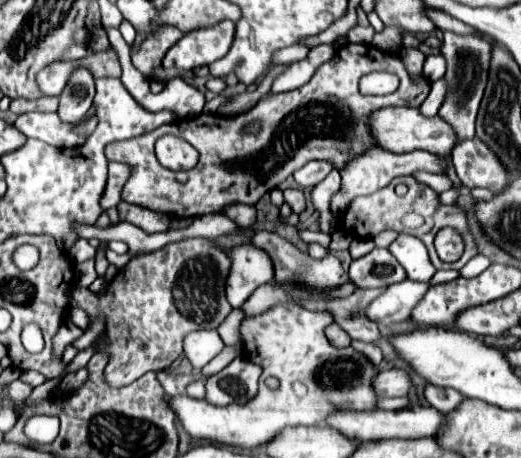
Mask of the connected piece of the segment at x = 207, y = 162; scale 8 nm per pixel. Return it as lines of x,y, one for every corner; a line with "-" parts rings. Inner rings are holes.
345,44
345,46
337,48
335,56
331,60
327,60
325,64
321,64
317,68
317,72
313,74
313,78
297,90
283,92
283,94
265,94
257,102
257,106
253,106
249,112
243,112
239,116
201,114
199,118
179,120
179,124
173,122
173,124
159,126
157,130
143,134
139,138
129,138
129,140
109,144
105,148
105,155
110,162
125,162
125,164
133,166
129,184
125,184
125,188
123,188
125,202
145,206
145,208
151,208
157,212
169,212
169,214
175,214
181,218
195,218
195,216
203,216
203,214
223,212
223,208
227,204
235,204
235,202
255,204
267,190
277,188
277,184
281,184
287,176
291,176
295,172
295,168
301,168
309,160
329,160
337,168
343,168
343,164
347,164
349,158
359,156
367,148
375,146
373,138
369,136
369,128
367,128
369,112
373,112
375,108
383,108
383,106
419,108
421,102
427,98
427,94
429,94
429,82
425,78
421,78
419,82
411,82
401,58
397,58
393,54
385,54
385,52
365,46
365,44
-
375,70
397,74
401,80
399,88
389,96
363,96
359,92
359,78
363,74
375,72
-
251,122
261,124
257,132
247,130
-
165,134
181,134
181,138
187,140
199,152
199,162
195,168
173,172
159,164
153,148
155,148
157,138
161,138

